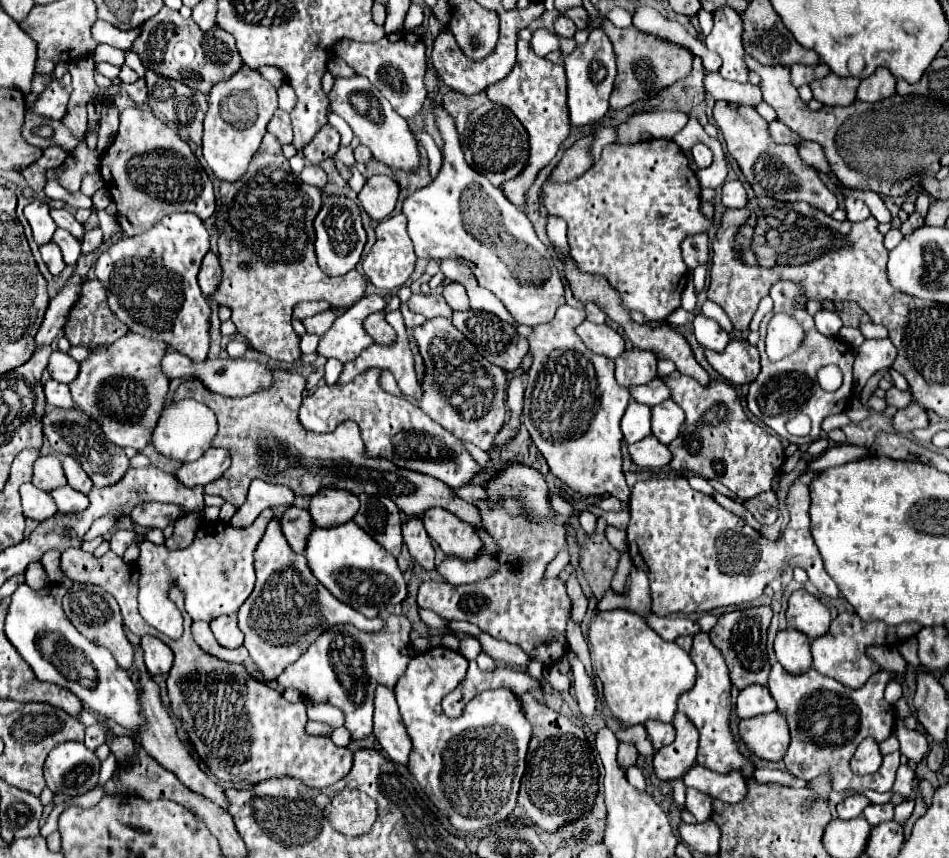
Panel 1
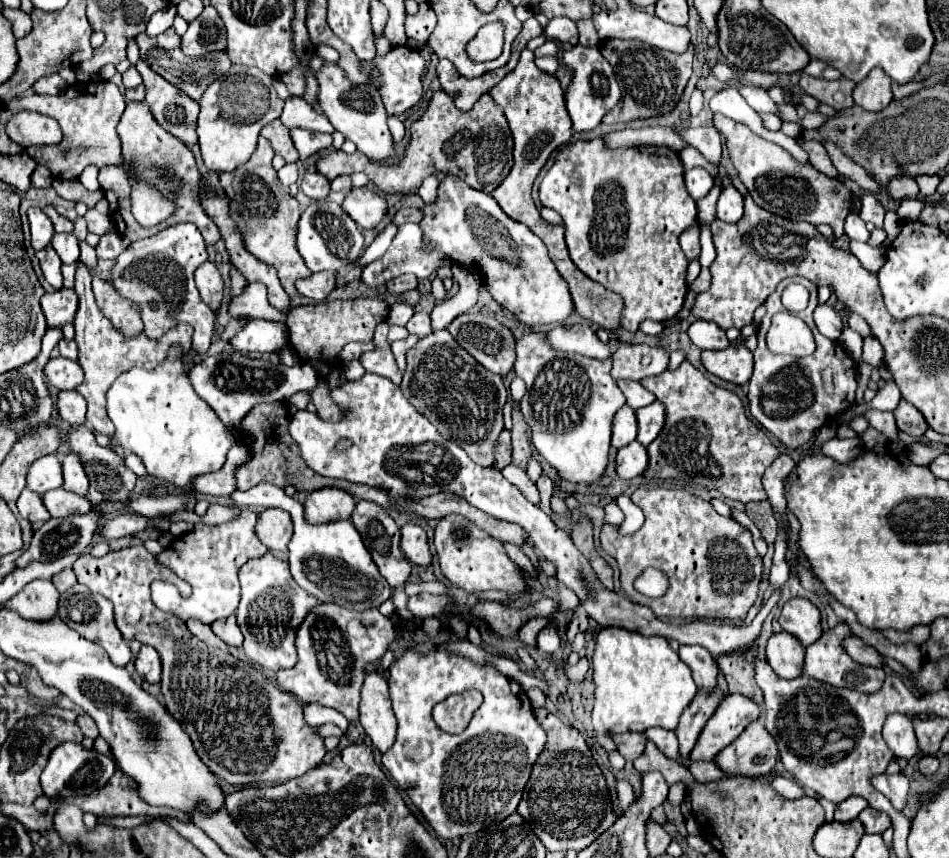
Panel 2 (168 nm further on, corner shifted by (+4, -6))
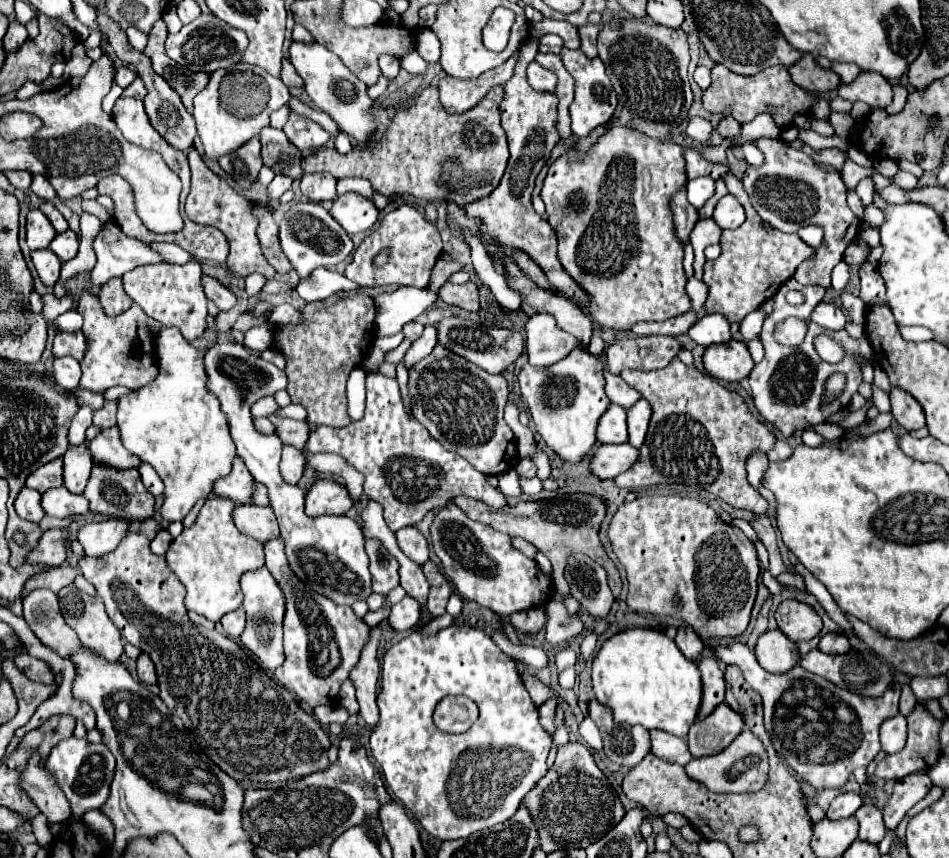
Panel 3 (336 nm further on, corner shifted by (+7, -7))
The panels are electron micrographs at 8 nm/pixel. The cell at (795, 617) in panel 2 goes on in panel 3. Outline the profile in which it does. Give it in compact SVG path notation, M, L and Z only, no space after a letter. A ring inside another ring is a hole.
M788 599L778 605L776 623L778 623L778 629L784 635L788 635L794 643L810 641L810 639L802 639L802 637L814 639L822 629L820 615L808 603L802 603L796 599Z

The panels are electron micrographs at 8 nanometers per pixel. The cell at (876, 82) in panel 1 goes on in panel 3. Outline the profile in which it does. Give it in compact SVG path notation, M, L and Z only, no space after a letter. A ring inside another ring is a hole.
M860 73L850 85L840 85L838 95L848 101L864 101L870 107L888 107L892 85L878 73Z

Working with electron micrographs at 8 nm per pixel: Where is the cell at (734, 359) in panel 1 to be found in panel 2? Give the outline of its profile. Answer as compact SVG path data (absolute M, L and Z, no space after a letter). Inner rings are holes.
M731 344L725 350L705 350L701 354L705 370L733 384L747 384L753 372L753 354L745 344Z

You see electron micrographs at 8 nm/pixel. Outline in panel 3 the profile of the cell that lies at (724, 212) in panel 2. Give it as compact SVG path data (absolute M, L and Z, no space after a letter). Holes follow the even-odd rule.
M724 195L714 209L714 221L722 229L736 229L744 223L744 207L732 195Z

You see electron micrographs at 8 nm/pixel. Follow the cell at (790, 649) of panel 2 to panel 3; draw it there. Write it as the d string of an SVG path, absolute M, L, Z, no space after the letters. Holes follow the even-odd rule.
M780 629L766 631L756 643L758 663L768 673L786 673L800 661L800 651L794 641L790 641Z

